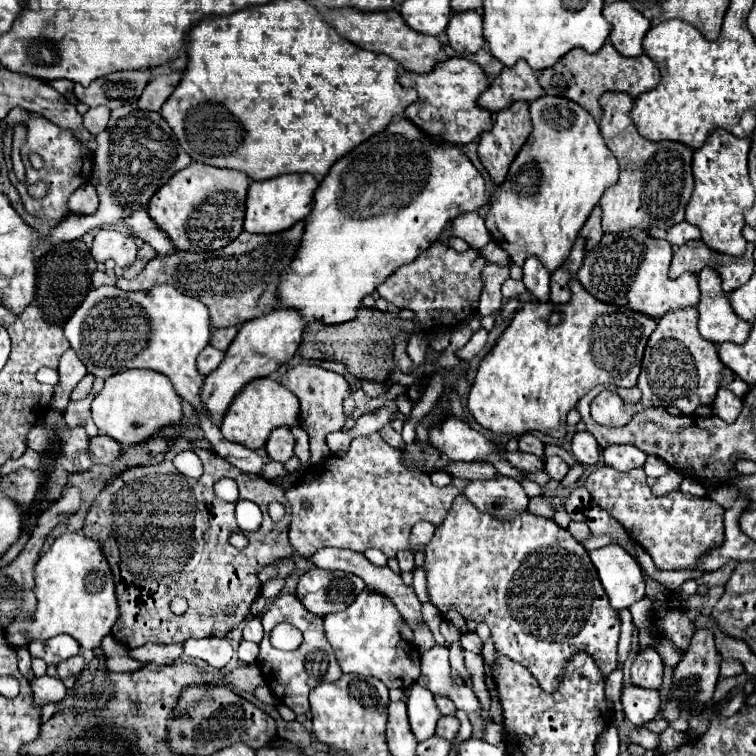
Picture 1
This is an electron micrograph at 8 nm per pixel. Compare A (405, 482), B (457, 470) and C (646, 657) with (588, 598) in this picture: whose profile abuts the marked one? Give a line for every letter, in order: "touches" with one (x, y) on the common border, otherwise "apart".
A: touches (448, 510)
B: touches (484, 479)
C: apart

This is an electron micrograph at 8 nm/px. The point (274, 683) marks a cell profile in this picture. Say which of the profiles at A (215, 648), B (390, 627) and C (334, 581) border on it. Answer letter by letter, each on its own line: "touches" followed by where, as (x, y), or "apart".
A: apart
B: touches (331, 646)
C: touches (306, 608)

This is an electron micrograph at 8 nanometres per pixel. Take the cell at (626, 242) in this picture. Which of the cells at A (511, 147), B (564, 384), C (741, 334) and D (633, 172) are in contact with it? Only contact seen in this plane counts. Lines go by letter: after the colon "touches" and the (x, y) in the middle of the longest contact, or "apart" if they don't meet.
A: apart
B: touches (611, 303)
C: touches (699, 291)
D: touches (626, 229)

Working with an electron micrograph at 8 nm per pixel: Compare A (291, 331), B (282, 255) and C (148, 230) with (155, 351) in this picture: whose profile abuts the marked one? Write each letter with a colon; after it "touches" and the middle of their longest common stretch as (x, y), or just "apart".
A: touches (200, 390)
B: touches (177, 290)
C: apart

